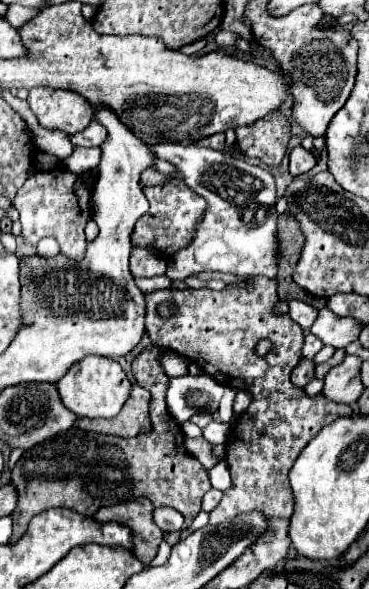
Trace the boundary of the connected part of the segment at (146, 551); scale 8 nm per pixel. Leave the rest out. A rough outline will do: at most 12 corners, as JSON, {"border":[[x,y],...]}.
{"border":[[147,498],[101,508],[101,522],[133,532],[135,556],[147,566],[163,540]]}

